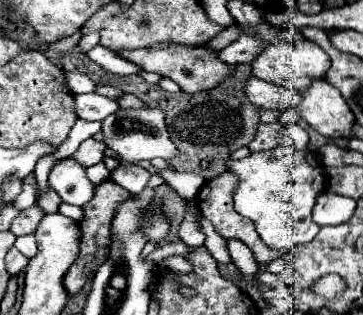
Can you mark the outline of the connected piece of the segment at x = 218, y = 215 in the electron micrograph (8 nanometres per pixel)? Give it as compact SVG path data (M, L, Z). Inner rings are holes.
M229 171L223 173L223 175L219 175L219 177L215 177L215 179L205 181L205 185L201 187L201 191L197 193L199 209L201 209L201 213L213 223L215 231L217 231L223 239L239 239L241 243L245 243L245 245L253 251L253 257L255 257L255 261L259 263L259 267L263 267L263 265L271 263L273 259L277 259L279 255L277 255L275 249L271 249L271 247L267 247L265 243L261 243L259 233L255 231L253 223L251 223L247 217L239 217L239 213L233 209L233 195L231 195L233 187L235 187L235 175L231 175Z

